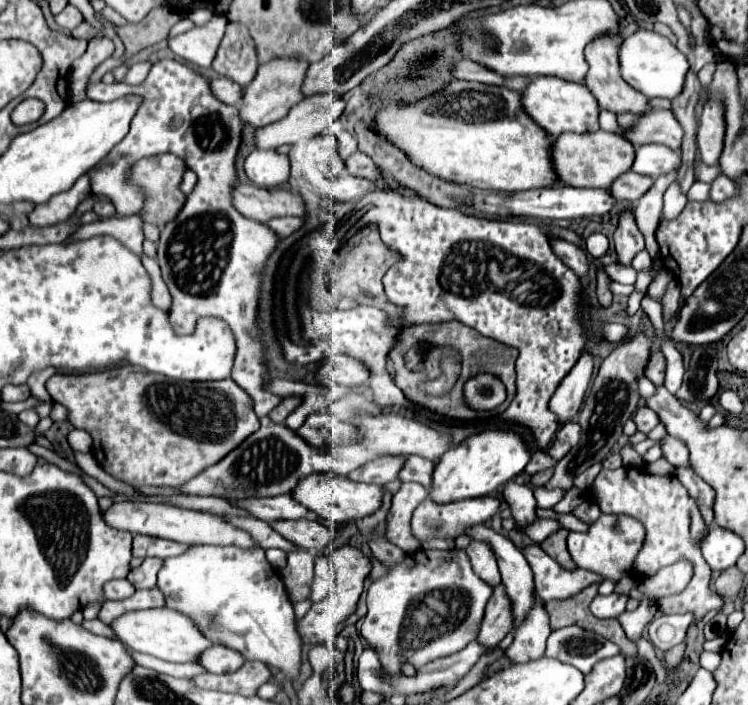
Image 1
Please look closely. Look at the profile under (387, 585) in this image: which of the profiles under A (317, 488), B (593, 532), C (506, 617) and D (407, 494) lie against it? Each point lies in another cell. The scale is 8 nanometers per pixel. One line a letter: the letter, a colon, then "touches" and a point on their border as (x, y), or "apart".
A: apart
B: apart
C: touches (484, 613)
D: touches (412, 552)

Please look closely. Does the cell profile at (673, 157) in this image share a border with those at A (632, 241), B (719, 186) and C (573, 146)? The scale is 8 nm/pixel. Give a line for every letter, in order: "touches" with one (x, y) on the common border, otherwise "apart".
A: apart
B: apart
C: touches (632, 158)

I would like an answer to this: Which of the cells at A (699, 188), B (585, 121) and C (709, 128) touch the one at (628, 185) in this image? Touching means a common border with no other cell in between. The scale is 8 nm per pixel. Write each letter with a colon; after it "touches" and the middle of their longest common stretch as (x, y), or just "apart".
A: apart
B: apart
C: apart

